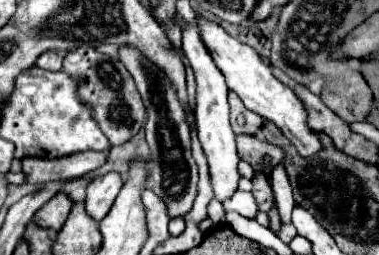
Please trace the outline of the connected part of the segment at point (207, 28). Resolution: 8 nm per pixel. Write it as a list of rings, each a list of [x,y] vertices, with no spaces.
[[[199,17],[199,29],[203,33],[203,41],[205,41],[215,65],[219,67],[219,71],[227,79],[227,87],[233,93],[239,95],[243,105],[249,111],[261,115],[265,121],[271,121],[273,125],[277,125],[281,129],[281,133],[297,147],[301,157],[311,157],[311,155],[319,153],[323,149],[323,145],[319,141],[319,135],[307,125],[305,105],[285,83],[281,83],[271,73],[271,69],[263,63],[261,55],[253,47],[249,47],[249,45],[241,43],[239,39],[227,35],[217,23],[211,23],[205,17]]]

